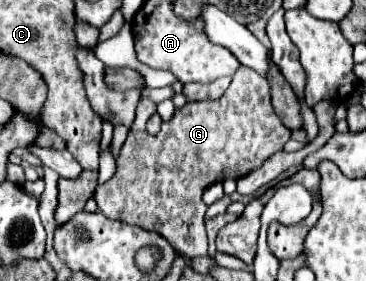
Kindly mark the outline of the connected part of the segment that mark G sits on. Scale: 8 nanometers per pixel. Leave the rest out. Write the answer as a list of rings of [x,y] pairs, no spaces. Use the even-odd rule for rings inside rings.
[[[239,67],[229,89],[223,97],[215,101],[195,101],[187,103],[183,109],[177,109],[171,121],[161,125],[157,135],[147,135],[145,131],[129,131],[127,141],[123,143],[121,157],[117,161],[117,173],[95,191],[95,201],[99,211],[109,219],[117,219],[129,225],[137,225],[147,231],[155,231],[165,237],[171,247],[187,257],[205,257],[207,255],[207,233],[205,233],[205,211],[201,195],[203,189],[215,181],[223,181],[223,165],[231,163],[231,173],[247,175],[253,169],[261,167],[265,159],[281,151],[289,141],[291,131],[281,123],[271,105],[269,83],[263,77],[257,77],[253,69]]]

